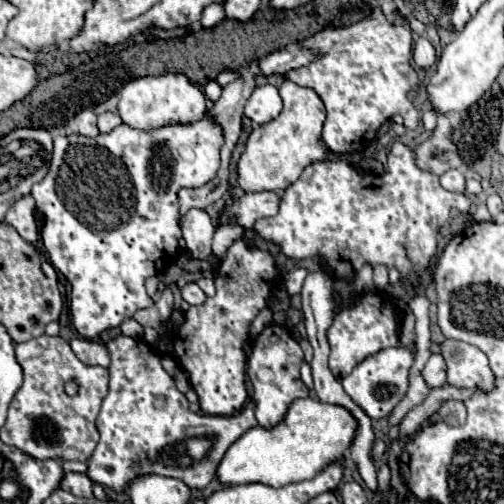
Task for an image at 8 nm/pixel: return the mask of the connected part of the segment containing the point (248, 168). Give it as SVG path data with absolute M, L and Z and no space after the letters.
M286 79L280 85L280 97L284 101L282 113L274 121L252 129L246 149L238 161L238 185L244 191L280 193L300 177L306 165L314 161L322 161L330 153L320 141L326 113L324 113L324 103L316 95L316 91L308 87L300 87Z

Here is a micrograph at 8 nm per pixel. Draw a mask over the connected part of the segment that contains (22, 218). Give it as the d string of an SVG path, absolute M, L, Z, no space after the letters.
M30 195L22 197L14 207L10 207L4 221L10 227L14 227L18 231L18 235L22 235L22 239L26 239L30 245L36 245L38 229L36 229L36 221L34 221L34 199Z

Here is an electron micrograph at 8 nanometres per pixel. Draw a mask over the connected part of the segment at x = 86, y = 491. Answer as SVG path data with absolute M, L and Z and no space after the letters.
M66 473L60 483L60 489L68 491L72 495L78 495L78 497L94 497L92 495L92 481L82 473Z

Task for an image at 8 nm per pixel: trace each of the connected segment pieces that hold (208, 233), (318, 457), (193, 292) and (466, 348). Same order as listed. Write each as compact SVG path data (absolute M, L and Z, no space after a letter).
M190 209L184 219L182 237L186 241L186 249L192 255L192 259L206 259L212 253L210 249L212 235L214 235L214 225L208 213L202 209Z
M312 397L296 399L276 427L252 427L238 443L232 443L218 465L216 477L224 485L264 483L268 487L284 487L288 483L312 479L330 463L344 457L354 441L356 429L358 421L348 409Z
M190 283L190 285L182 287L182 299L190 305L202 305L206 301L206 295L196 283Z
M444 341L442 355L448 365L448 383L454 387L490 391L494 387L494 373L488 357L474 345L462 341Z

